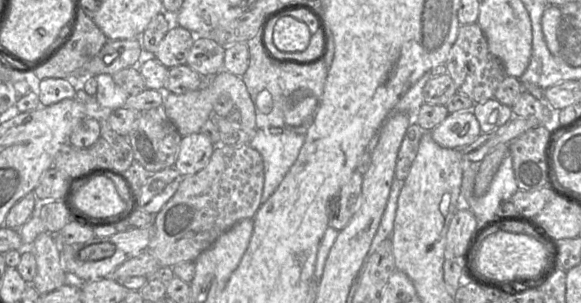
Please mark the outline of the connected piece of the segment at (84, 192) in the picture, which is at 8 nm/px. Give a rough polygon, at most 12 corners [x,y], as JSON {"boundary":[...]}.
{"boundary":[[95,176],[74,185],[66,202],[89,219],[125,206],[115,184]]}

